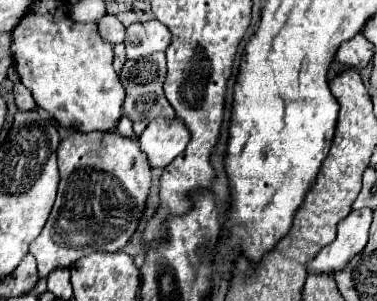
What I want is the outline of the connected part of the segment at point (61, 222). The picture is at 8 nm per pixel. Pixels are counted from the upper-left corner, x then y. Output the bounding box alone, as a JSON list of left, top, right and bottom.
[29,131,151,277]

